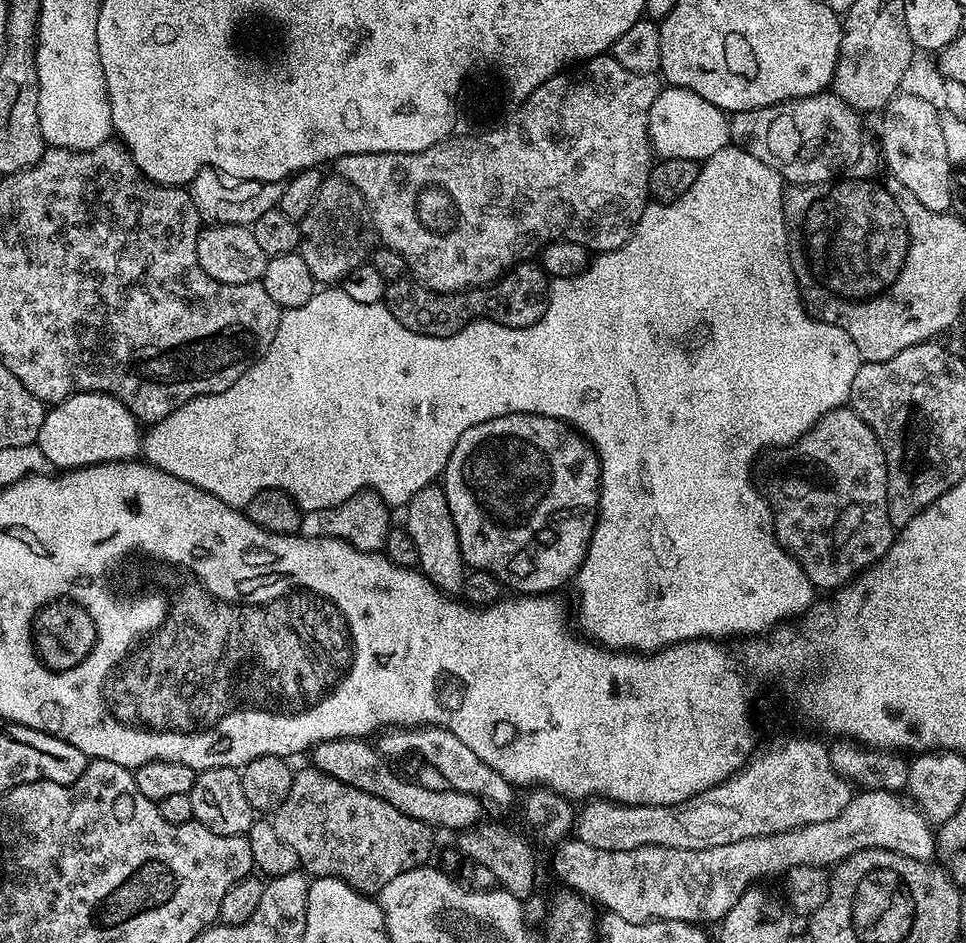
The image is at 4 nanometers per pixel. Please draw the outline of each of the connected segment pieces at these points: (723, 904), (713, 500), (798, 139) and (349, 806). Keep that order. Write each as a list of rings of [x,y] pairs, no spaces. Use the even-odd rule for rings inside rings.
[[[860,790],[844,812],[829,821],[706,850],[644,846],[636,850],[604,851],[568,838],[555,847],[552,870],[565,887],[589,896],[598,906],[608,908],[611,915],[626,922],[719,922],[754,883],[768,876],[783,875],[794,867],[813,866],[820,870],[823,864],[835,866],[867,848],[881,848],[906,858],[931,861],[936,856],[933,825],[919,808],[908,802],[903,804],[900,798],[895,792]]]
[[[778,222],[773,228],[644,228],[641,224],[637,224],[632,231],[632,239],[626,241],[616,251],[599,253],[589,263],[588,267],[583,268],[576,276],[553,279],[548,289],[548,302],[544,305],[542,318],[538,323],[525,328],[511,328],[510,326],[493,324],[490,320],[476,320],[472,324],[467,324],[461,332],[453,336],[423,336],[417,332],[411,332],[406,325],[398,322],[398,318],[394,318],[394,314],[390,314],[387,303],[363,304],[362,302],[354,302],[350,298],[350,294],[346,294],[336,286],[328,286],[323,290],[317,290],[313,292],[310,302],[306,302],[297,308],[285,308],[281,311],[278,334],[274,334],[274,342],[270,342],[266,354],[260,357],[255,364],[250,365],[242,374],[242,378],[238,378],[238,382],[234,382],[234,386],[230,386],[225,392],[216,392],[212,396],[194,398],[183,404],[178,410],[171,412],[159,424],[151,425],[142,436],[142,456],[147,463],[153,464],[155,468],[161,468],[166,474],[174,474],[174,478],[182,478],[182,482],[193,484],[210,494],[214,494],[214,498],[226,502],[230,507],[241,510],[247,509],[250,498],[254,498],[254,494],[258,494],[267,488],[280,488],[300,507],[301,513],[310,510],[336,508],[342,502],[349,500],[356,492],[365,490],[377,492],[384,500],[384,503],[389,506],[395,506],[395,504],[407,506],[414,498],[414,494],[418,494],[418,490],[429,487],[433,482],[441,479],[446,462],[450,458],[458,438],[462,438],[462,434],[466,430],[470,430],[487,420],[493,420],[496,416],[510,414],[514,410],[526,410],[530,414],[554,418],[575,428],[595,448],[596,456],[600,460],[600,506],[596,517],[596,529],[593,530],[588,543],[588,553],[584,555],[584,561],[580,563],[580,569],[577,570],[574,577],[574,585],[576,584],[576,620],[580,623],[581,628],[579,628],[579,631],[589,641],[613,650],[659,650],[667,648],[670,644],[679,644],[686,640],[707,638],[719,641],[721,638],[728,638],[724,636],[756,638],[761,634],[771,633],[773,629],[785,622],[792,622],[788,620],[794,619],[795,616],[797,618],[803,617],[814,603],[814,597],[812,597],[814,586],[810,582],[810,578],[801,570],[799,564],[776,541],[776,528],[772,525],[772,510],[768,507],[768,501],[764,499],[761,489],[757,485],[756,488],[752,485],[751,464],[755,462],[756,455],[759,452],[765,451],[764,453],[767,453],[769,450],[787,449],[795,444],[797,440],[801,440],[827,412],[832,412],[835,408],[845,407],[848,404],[850,382],[854,382],[854,374],[858,374],[861,363],[860,352],[854,346],[850,334],[846,334],[837,325],[825,324],[823,320],[810,318],[809,313],[802,310],[802,293],[799,284],[796,283],[792,275],[790,248],[787,243],[784,245],[783,223]]]
[[[825,90],[814,94],[813,96],[803,96],[797,100],[784,100],[781,104],[775,104],[774,106],[766,106],[765,108],[759,108],[758,110],[750,110],[749,112],[734,112],[731,113],[728,121],[728,138],[729,141],[735,147],[746,150],[750,154],[754,154],[756,162],[766,162],[766,166],[770,166],[774,169],[780,179],[787,182],[792,186],[811,186],[814,184],[824,184],[832,182],[837,179],[836,171],[840,167],[848,168],[856,159],[860,156],[860,120],[862,120],[861,113],[851,108],[842,98],[835,95],[831,90]]]
[[[311,766],[293,775],[290,794],[286,794],[271,822],[278,838],[298,854],[300,868],[309,877],[337,876],[365,896],[375,897],[398,874],[432,860],[434,832],[427,824]]]

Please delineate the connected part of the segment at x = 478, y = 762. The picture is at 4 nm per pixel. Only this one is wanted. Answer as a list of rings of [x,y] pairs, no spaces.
[[[435,726],[385,728],[375,737],[374,747],[385,758],[408,756],[411,752],[417,752],[424,759],[423,763],[427,767],[438,770],[438,774],[442,774],[445,785],[451,791],[475,796],[485,805],[497,804],[500,808],[508,808],[512,804],[512,796],[508,793],[510,791],[508,780],[502,778],[498,770],[486,766],[486,762],[482,762],[482,758],[478,758],[478,754],[474,754],[474,750],[470,750],[470,746],[462,742],[462,738],[454,738],[454,734],[450,734],[445,728]]]

